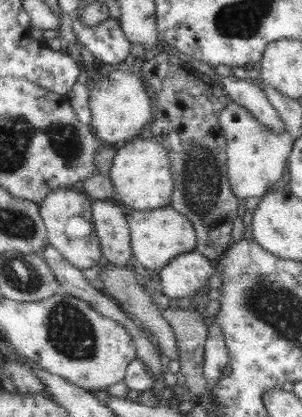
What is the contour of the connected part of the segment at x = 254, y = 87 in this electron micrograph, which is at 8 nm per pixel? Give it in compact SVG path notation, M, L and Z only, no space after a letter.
M219 76L221 82L229 90L229 96L239 104L248 108L256 115L261 122L269 126L271 132L283 134L285 132L285 123L279 116L277 109L269 102L267 93L261 86L251 82L248 79L237 78L236 76Z

